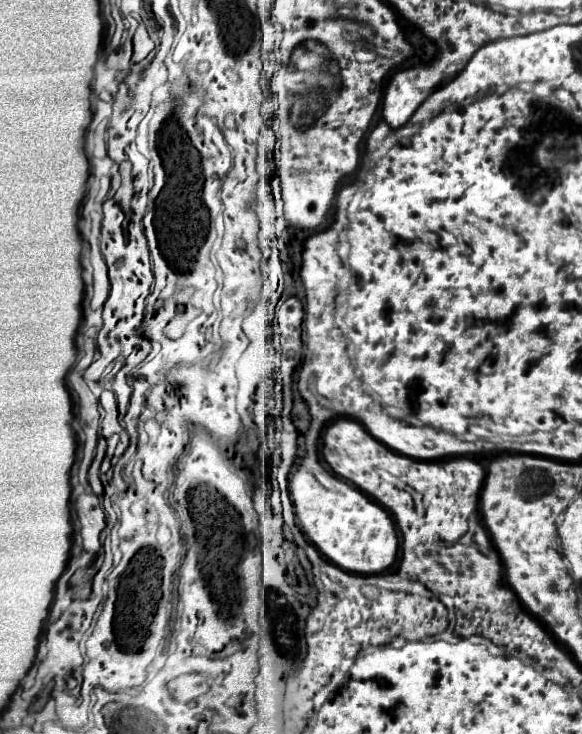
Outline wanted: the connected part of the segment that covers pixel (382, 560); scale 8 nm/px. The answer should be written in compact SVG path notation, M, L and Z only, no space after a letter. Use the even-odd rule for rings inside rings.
M304 457L295 473L290 473L289 495L295 505L295 515L299 519L299 527L305 533L305 537L335 565L339 565L345 571L351 573L379 573L387 569L397 555L397 535L391 517L387 511L371 501L365 493L359 493L357 487L336 477L323 469L316 457Z

